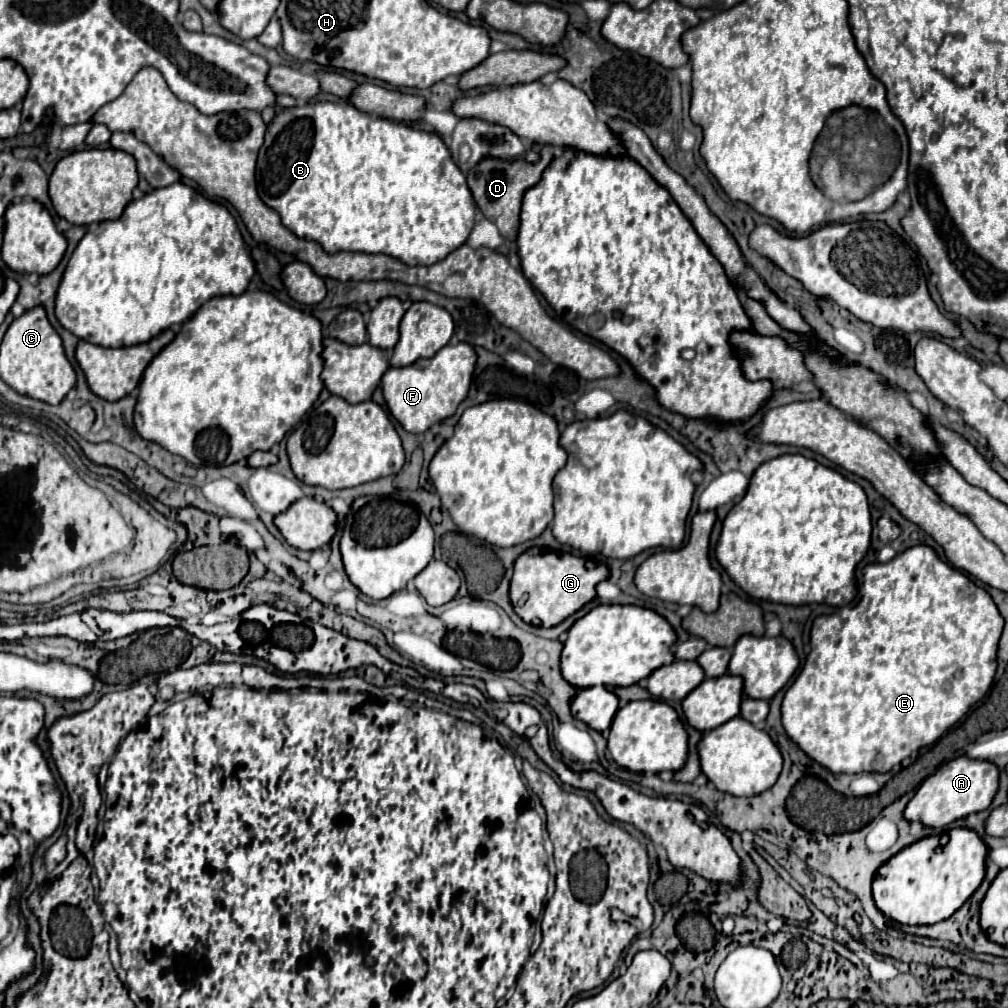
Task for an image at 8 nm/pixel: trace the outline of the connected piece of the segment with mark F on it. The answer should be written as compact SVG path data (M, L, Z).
M460 342L455 347L447 344L435 357L419 359L407 367L389 367L381 379L381 389L391 415L409 433L425 433L435 421L451 417L457 405L467 397L475 369L475 359L477 355L473 347Z

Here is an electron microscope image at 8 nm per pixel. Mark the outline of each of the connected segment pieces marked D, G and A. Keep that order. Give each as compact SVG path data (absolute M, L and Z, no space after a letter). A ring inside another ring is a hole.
M541 147L541 161L537 165L529 165L525 161L507 163L503 159L487 157L475 169L471 169L467 175L467 183L469 183L469 189L473 193L473 199L479 207L479 211L483 213L483 217L487 221L495 223L497 229L501 231L501 235L505 239L509 239L511 243L517 241L517 233L519 233L519 213L521 213L523 193L539 183L543 169L547 169L547 165L551 161L553 161L551 147Z
M521 553L515 561L515 571L509 587L509 597L515 613L529 625L553 627L579 611L587 601L595 597L595 585L609 577L607 565L597 563L593 569L587 569L585 563L585 557L575 557L571 553Z
M955 757L947 763L943 763L933 775L929 775L913 799L907 803L903 817L907 821L919 821L925 827L933 829L943 829L949 823L963 819L971 813L983 811L989 807L991 799L995 797L995 791L999 787L999 771L993 763L989 761L977 761L969 757Z

